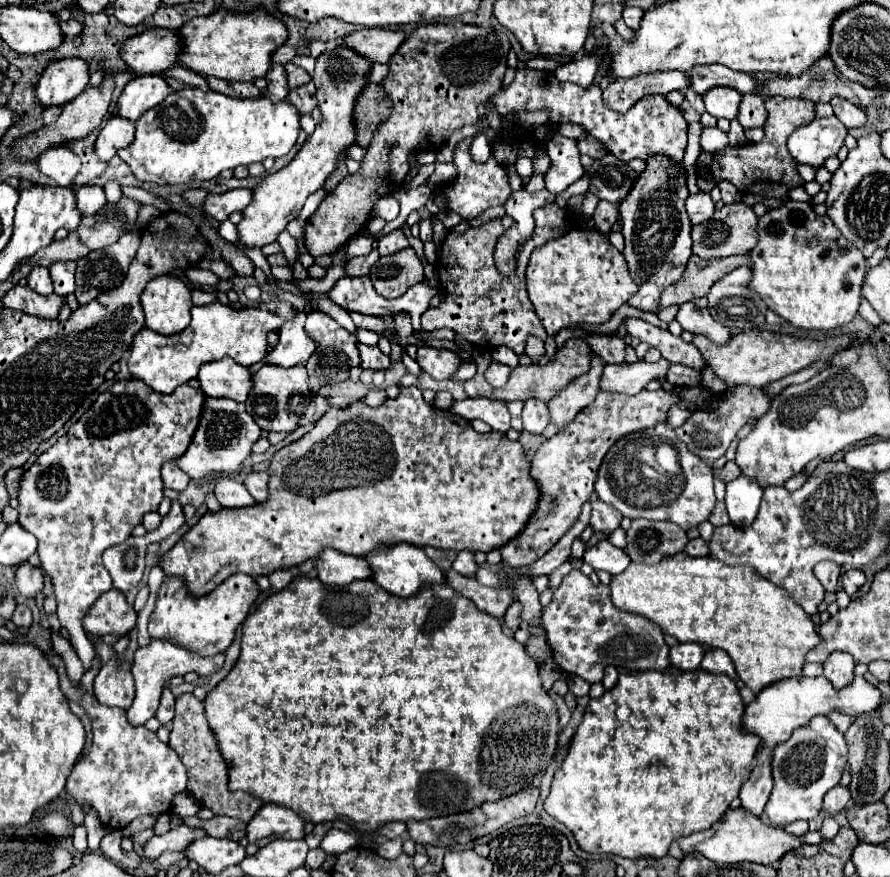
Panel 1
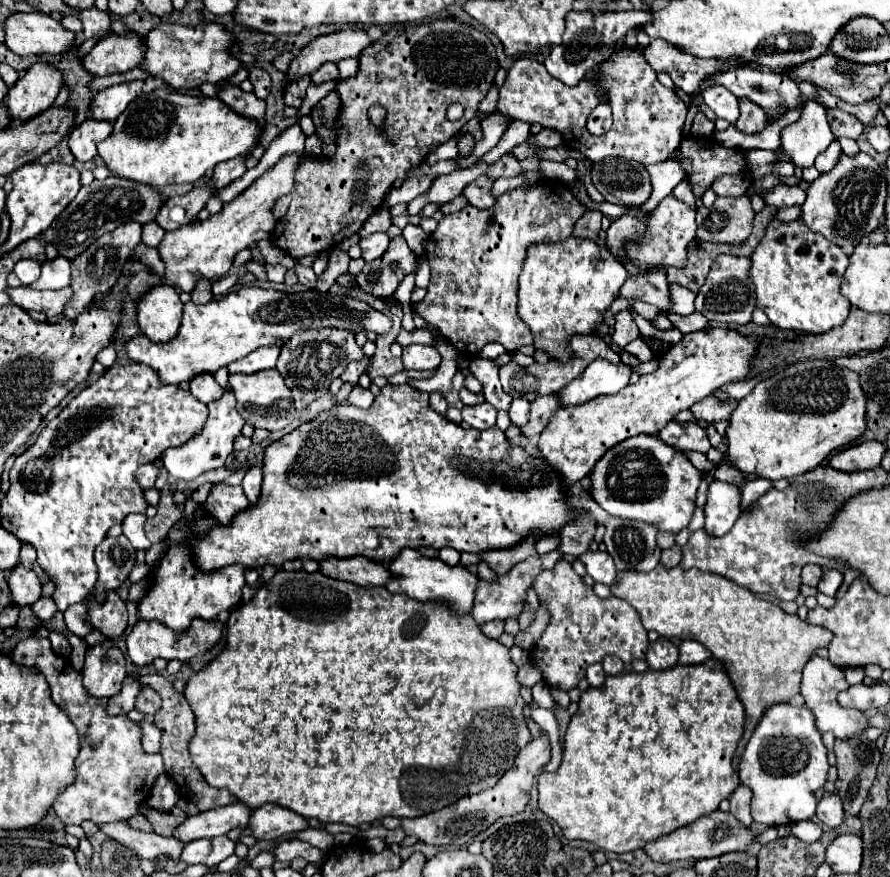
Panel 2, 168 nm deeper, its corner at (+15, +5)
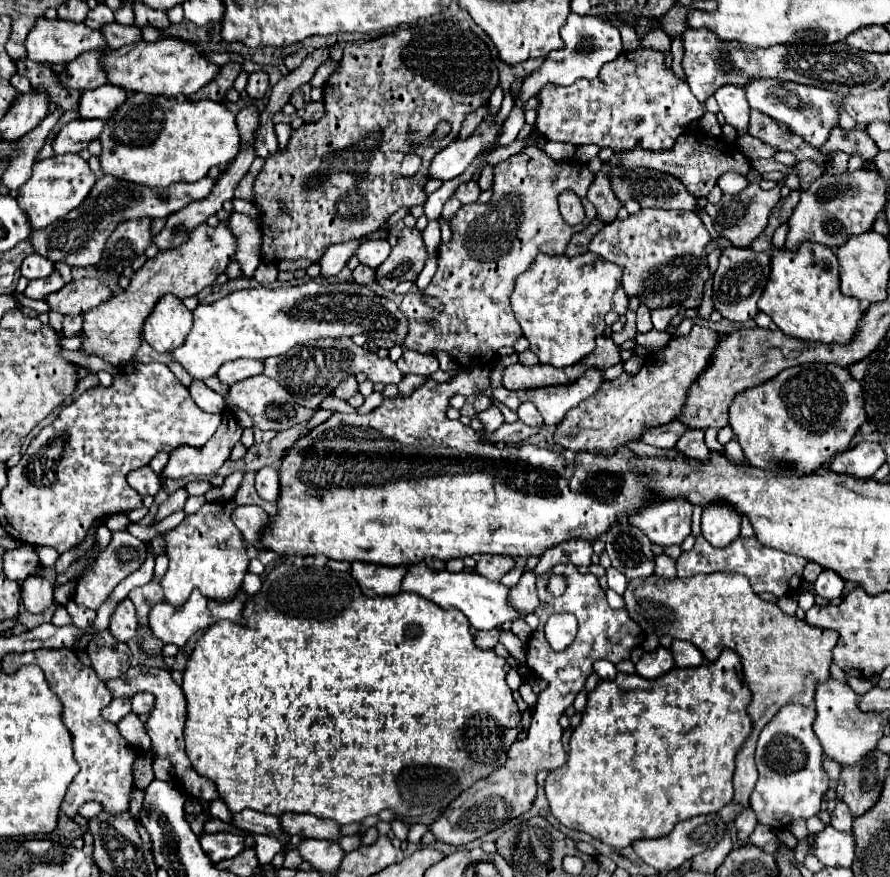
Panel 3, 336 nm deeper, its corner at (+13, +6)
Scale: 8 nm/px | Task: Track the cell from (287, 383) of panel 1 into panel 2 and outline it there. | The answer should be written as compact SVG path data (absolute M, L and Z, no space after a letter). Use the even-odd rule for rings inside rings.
M276 369L258 371L252 375L230 375L230 387L234 391L234 397L238 401L236 409L244 417L244 421L252 427L268 429L268 431L280 431L286 425L294 421L296 409L292 401L292 391L286 387L284 377Z

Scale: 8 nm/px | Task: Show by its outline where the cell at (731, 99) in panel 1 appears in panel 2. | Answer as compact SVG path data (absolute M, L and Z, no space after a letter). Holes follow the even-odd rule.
M712 85L712 87L706 87L700 95L704 103L716 113L716 117L726 119L728 123L736 123L740 109L738 109L738 99L736 95L732 95L732 91L720 85Z

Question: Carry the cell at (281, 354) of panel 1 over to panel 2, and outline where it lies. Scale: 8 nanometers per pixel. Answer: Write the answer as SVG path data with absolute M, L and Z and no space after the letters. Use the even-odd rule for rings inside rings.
M280 345L274 347L260 347L256 351L252 351L250 355L246 355L244 359L238 359L236 363L228 365L228 373L242 373L242 375L250 375L256 371L264 371L264 369L272 369L276 365L276 359L280 355Z

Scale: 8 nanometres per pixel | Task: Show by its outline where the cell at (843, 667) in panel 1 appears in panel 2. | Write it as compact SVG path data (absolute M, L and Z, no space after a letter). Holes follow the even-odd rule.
M812 657L806 665L804 665L804 677L802 677L802 697L808 709L812 711L816 717L816 729L820 733L832 733L836 739L852 739L860 733L864 733L870 725L866 715L862 715L856 709L844 709L838 705L836 697L840 691L846 691L850 685L844 679L844 669L836 667L834 663L830 663L828 659L822 657Z

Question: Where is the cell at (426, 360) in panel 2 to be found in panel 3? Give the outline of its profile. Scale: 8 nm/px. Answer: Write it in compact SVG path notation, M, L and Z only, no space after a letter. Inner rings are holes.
M404 350L402 358L398 360L398 370L402 374L422 374L422 376L430 376L430 374L434 374L438 370L438 360L432 354Z

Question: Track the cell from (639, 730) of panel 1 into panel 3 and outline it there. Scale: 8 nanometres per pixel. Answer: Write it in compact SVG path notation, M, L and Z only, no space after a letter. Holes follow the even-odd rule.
M726 648L720 654L720 658L712 664L700 664L696 668L674 668L668 674L664 674L662 678L646 680L638 674L618 672L616 680L612 680L612 682L600 680L598 686L588 694L588 704L586 704L586 710L582 712L582 722L578 724L578 728L572 734L566 764L558 770L552 770L548 774L548 778L544 780L546 798L548 798L548 804L550 804L550 810L552 810L554 818L560 824L564 824L566 828L574 828L578 832L588 832L592 838L598 838L604 844L610 844L612 848L622 850L622 848L626 848L626 846L630 846L630 844L634 844L636 840L642 840L642 838L668 836L672 832L672 828L682 820L688 820L688 818L694 818L694 816L700 816L700 814L718 812L720 808L724 808L732 800L732 794L734 794L734 790L732 790L734 756L736 756L738 748L742 746L744 738L752 730L752 722L746 714L746 706L750 702L750 690L748 690L746 682L738 676L738 672L740 672L740 658L738 658L736 652Z

